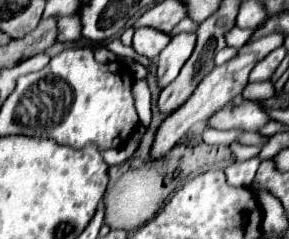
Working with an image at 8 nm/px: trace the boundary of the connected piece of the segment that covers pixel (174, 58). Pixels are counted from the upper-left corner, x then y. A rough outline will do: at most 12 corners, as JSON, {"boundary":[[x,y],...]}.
{"boundary":[[195,33],[171,37],[159,53],[157,85],[179,75],[195,47]]}

